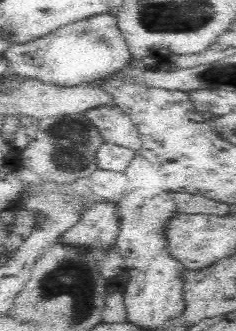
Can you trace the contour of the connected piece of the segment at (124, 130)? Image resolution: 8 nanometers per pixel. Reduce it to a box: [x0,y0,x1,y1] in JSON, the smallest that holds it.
[83,105,142,151]

